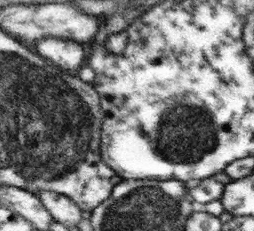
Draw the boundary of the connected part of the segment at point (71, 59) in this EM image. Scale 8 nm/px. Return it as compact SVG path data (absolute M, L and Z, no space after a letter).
M49 36L37 41L35 48L43 58L53 61L70 73L75 73L87 62L87 45L73 40Z

